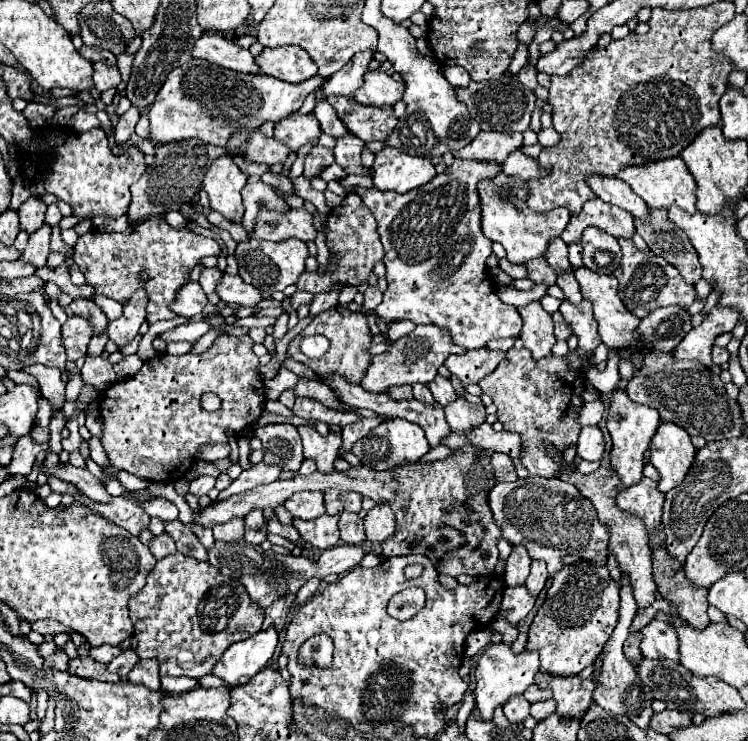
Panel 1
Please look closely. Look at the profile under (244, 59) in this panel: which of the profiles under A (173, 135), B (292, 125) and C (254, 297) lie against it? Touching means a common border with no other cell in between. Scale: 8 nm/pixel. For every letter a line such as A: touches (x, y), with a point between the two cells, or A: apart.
A: touches (225, 67)
B: apart
C: apart

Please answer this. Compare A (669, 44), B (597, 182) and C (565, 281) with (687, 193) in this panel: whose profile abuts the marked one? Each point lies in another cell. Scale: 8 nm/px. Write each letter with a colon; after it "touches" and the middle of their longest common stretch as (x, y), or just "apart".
A: touches (645, 163)
B: touches (632, 190)
C: apart

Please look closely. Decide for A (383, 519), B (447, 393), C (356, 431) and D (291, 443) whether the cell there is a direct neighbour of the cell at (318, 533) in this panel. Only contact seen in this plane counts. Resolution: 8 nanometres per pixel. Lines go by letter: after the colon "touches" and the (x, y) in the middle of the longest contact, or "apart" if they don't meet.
A: apart
B: apart
C: apart
D: apart

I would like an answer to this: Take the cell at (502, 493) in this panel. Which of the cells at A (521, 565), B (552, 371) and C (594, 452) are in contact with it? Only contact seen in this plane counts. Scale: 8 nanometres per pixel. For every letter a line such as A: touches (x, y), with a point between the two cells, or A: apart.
A: touches (525, 548)
B: touches (541, 475)
C: apart

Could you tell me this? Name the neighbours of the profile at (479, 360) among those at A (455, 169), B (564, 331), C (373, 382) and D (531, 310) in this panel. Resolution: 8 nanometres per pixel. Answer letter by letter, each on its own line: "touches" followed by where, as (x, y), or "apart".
A: touches (476, 348)
B: apart
C: touches (453, 354)
D: apart

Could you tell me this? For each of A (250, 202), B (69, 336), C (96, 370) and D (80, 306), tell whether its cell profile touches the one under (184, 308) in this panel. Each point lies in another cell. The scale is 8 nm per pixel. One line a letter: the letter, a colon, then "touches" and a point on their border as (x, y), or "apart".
A: apart
B: apart
C: apart
D: apart

